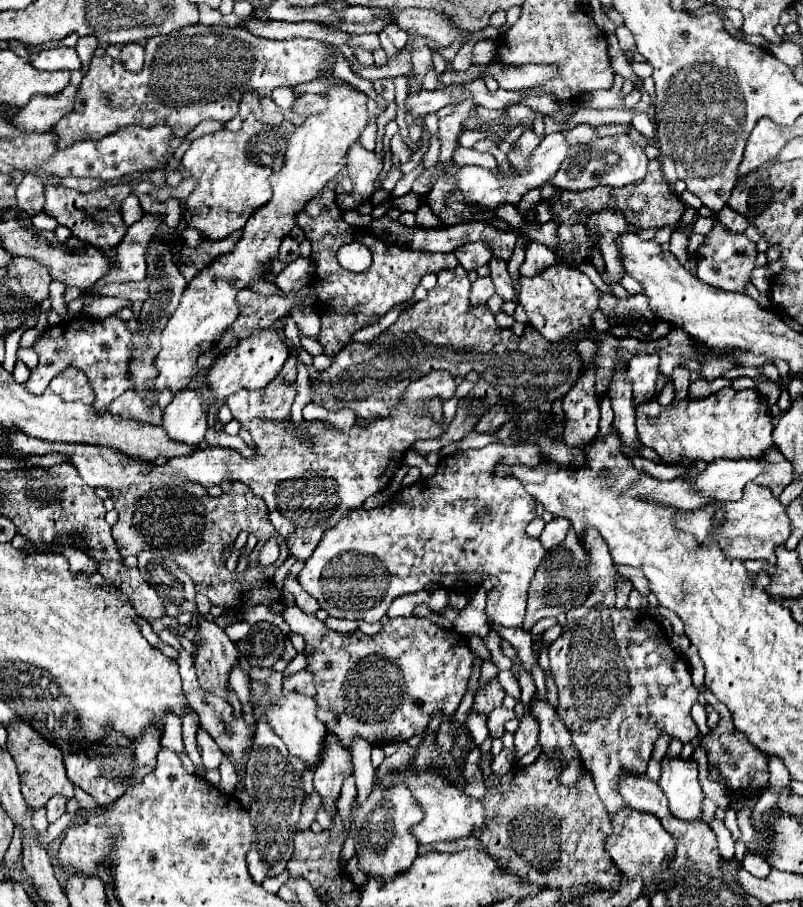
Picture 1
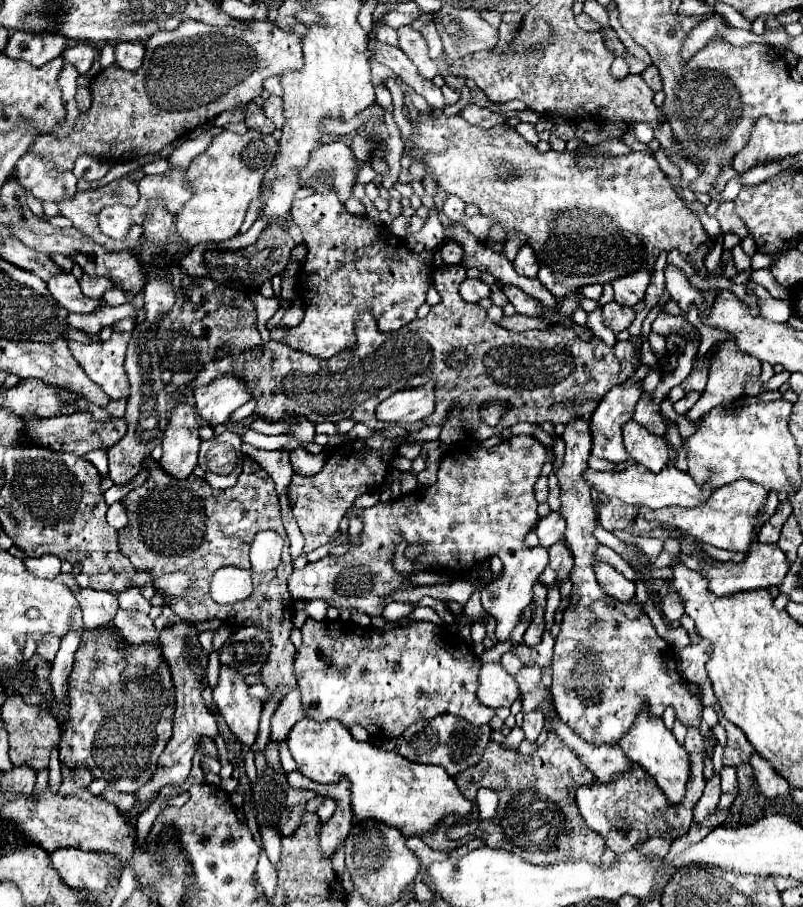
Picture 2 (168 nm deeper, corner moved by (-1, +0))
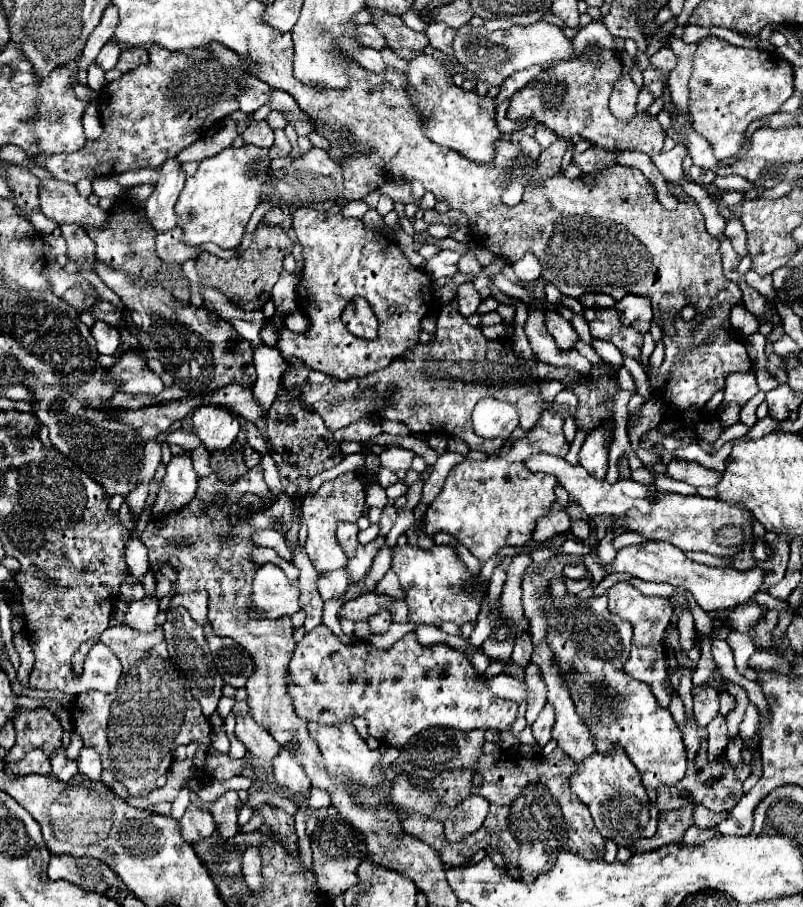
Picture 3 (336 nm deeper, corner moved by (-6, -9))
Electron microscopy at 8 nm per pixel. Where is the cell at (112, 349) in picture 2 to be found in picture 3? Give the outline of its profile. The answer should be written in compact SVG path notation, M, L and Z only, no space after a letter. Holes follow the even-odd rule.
M126 352L116 366L108 368L106 378L114 378L120 380L120 388L122 392L128 394L158 394L162 392L164 384L160 380L160 376L156 376L144 362L144 358L140 358L136 352Z

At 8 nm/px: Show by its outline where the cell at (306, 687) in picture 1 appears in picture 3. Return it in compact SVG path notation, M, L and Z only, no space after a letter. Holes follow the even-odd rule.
M282 748L282 752L272 760L272 766L274 778L282 790L286 790L290 796L306 796L310 790L308 776L288 748Z

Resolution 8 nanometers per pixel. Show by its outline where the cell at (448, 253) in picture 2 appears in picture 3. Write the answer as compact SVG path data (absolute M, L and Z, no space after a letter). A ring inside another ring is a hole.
M440 250L436 256L432 256L428 260L426 270L430 272L430 276L434 280L442 278L442 276L454 276L456 274L456 252L452 250Z

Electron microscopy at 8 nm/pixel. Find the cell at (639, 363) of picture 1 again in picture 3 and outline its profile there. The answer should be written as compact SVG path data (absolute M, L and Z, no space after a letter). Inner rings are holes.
M596 428L594 432L588 434L580 454L578 454L578 464L588 470L594 478L604 478L608 472L608 438L604 428Z

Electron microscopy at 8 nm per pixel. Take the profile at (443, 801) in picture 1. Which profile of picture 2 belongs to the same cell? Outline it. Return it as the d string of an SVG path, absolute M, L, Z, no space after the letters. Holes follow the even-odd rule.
M301 719L299 723L295 723L291 727L289 733L289 741L291 741L291 755L295 759L295 763L299 765L299 771L309 777L311 781L317 783L335 783L341 779L341 775L345 775L351 781L351 807L353 807L353 817L355 819L377 819L383 821L387 825L393 825L397 829L403 831L405 837L423 837L425 833L433 833L437 831L439 823L453 815L453 817L467 817L471 813L471 801L465 799L461 795L461 791L457 789L455 781L447 775L445 769L439 769L435 765L421 765L421 763L411 763L409 759L401 757L395 751L387 751L387 749L377 749L371 743L359 743L351 737L349 729L343 727L343 723L329 719L329 721L315 721L315 719Z

